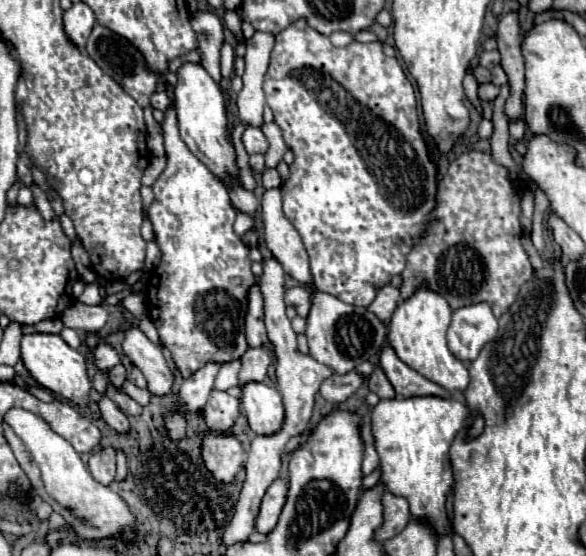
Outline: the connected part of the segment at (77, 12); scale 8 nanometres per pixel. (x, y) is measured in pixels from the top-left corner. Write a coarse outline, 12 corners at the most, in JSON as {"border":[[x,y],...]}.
{"border":[[86,3],[64,11],[64,29],[74,45],[84,49],[96,23]]}

